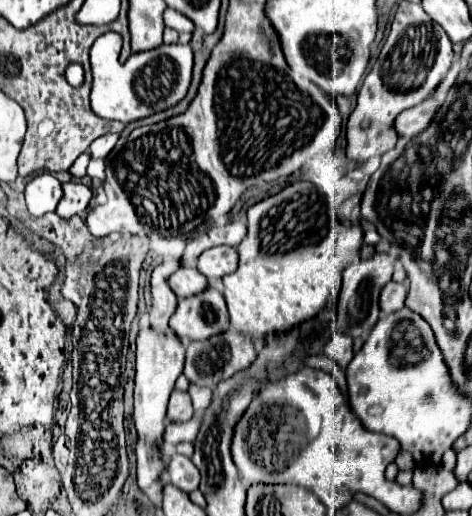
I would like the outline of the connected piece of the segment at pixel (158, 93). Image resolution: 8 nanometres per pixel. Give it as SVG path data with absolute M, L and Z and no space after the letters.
M107 32L100 36L94 43L94 47L90 49L90 63L92 63L92 73L94 73L94 87L90 93L90 103L92 103L92 111L98 117L130 123L146 115L152 115L156 111L164 111L176 105L186 95L190 77L192 77L192 57L194 57L190 45L162 43L160 47L150 49L146 53L144 51L132 53L126 63L120 63L118 60L122 38L119 34L117 36L113 34L115 32Z

